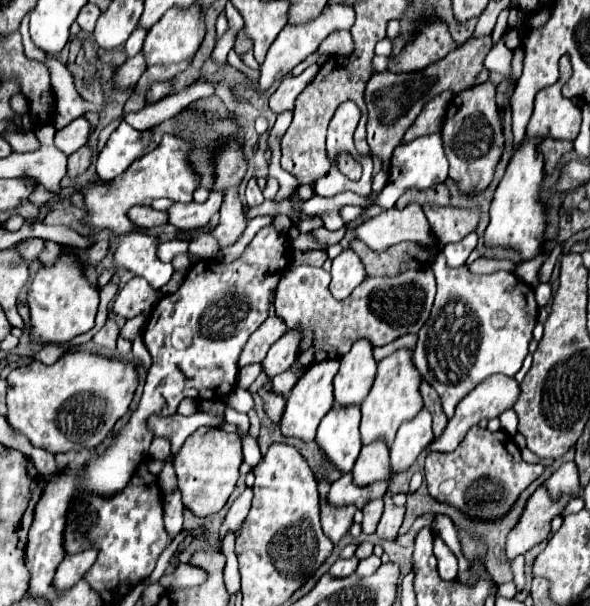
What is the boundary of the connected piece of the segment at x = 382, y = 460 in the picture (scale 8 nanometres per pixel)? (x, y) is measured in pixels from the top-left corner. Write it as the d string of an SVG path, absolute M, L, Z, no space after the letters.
M374 441L374 445L364 445L352 469L354 483L368 485L374 481L382 481L388 473L390 473L388 445L382 445L382 441Z

